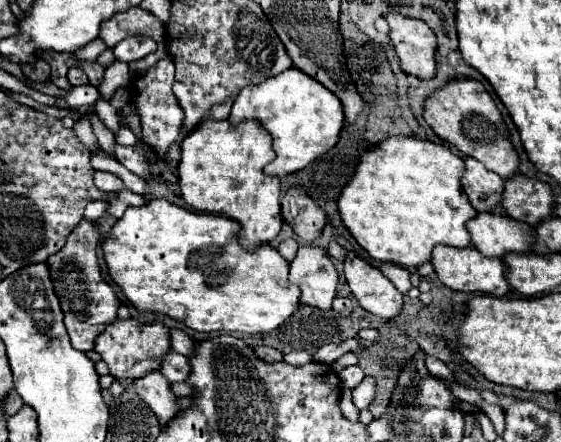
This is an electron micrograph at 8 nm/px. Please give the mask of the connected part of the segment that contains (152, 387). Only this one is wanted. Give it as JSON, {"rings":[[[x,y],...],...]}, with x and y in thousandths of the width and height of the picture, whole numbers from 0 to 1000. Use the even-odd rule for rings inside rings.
{"rings":[[[285,839],[260,844],[260,853],[239,857],[235,867],[250,903],[278,934],[285,962],[296,962],[317,934],[314,894],[303,885],[303,862]]]}

